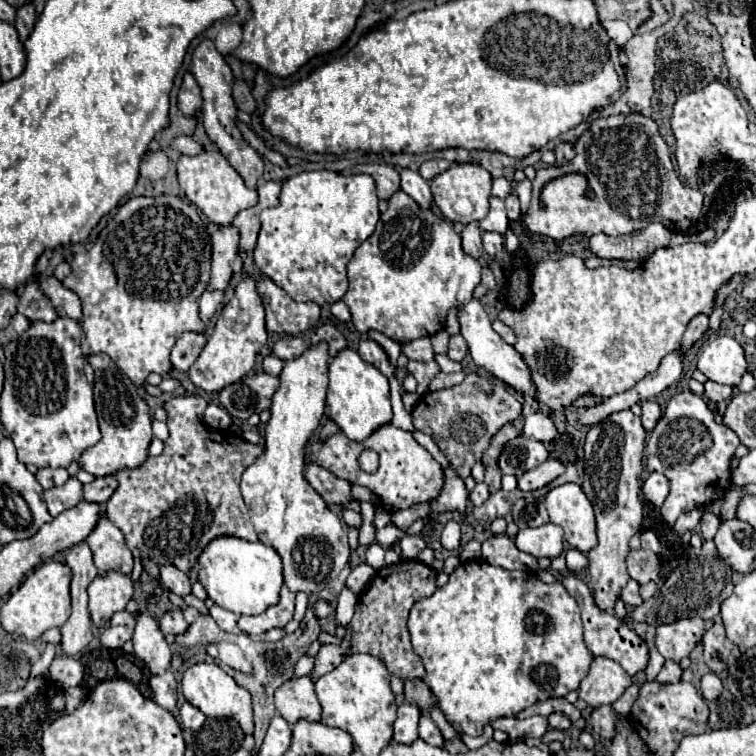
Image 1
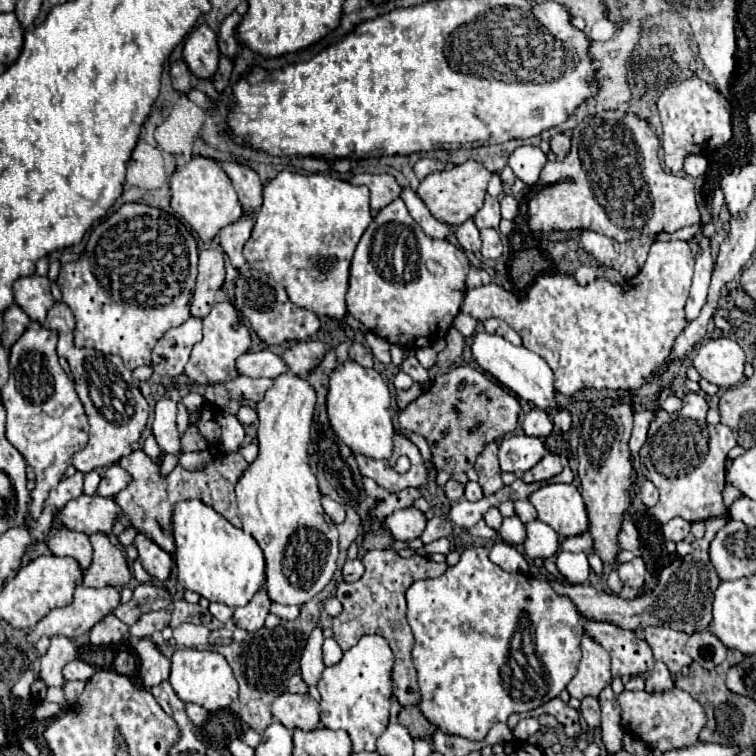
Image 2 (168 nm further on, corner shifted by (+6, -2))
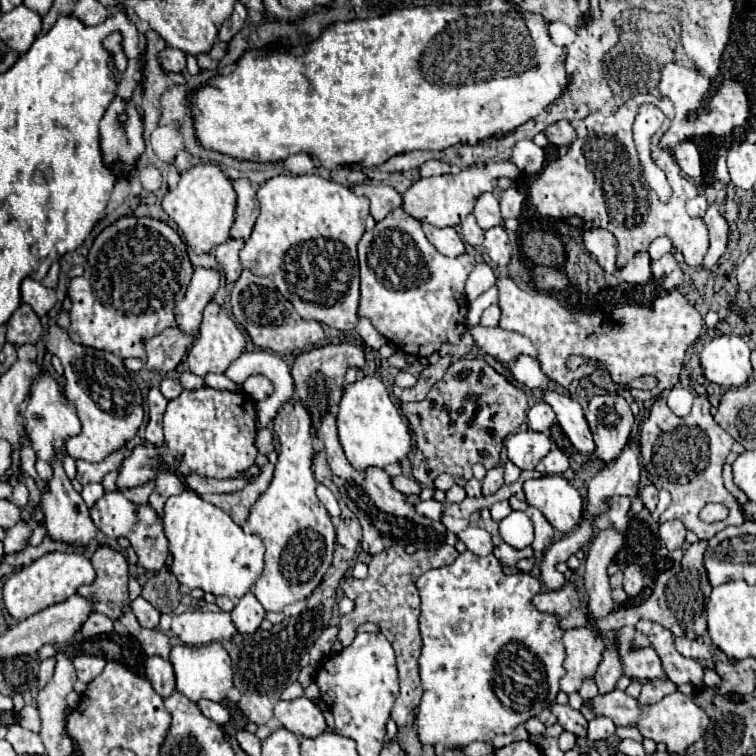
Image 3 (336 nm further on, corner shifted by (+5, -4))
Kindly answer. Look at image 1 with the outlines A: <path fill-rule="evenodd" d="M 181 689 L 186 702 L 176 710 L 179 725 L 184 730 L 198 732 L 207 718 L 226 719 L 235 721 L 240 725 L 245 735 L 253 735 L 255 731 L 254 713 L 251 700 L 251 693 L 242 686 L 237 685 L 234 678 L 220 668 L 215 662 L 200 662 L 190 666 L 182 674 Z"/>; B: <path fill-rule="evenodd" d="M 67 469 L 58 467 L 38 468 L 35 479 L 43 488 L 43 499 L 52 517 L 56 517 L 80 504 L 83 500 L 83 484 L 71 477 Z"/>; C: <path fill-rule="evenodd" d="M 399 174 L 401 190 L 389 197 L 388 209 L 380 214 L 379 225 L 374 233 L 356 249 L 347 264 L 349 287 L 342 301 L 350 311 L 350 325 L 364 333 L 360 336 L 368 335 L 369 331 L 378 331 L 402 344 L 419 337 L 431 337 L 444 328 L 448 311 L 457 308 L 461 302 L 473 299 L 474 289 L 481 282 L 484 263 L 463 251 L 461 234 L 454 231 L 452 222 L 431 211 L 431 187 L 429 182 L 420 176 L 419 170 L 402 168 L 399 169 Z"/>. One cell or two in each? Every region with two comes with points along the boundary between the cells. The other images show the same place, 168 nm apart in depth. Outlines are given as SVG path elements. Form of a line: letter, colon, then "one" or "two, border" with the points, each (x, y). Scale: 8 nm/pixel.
A: two, border (186, 702), (193, 704), (207, 717)
B: two, border (70, 478), (62, 484), (43, 490)
C: two, border (400, 190), (403, 190), (417, 204), (429, 208)

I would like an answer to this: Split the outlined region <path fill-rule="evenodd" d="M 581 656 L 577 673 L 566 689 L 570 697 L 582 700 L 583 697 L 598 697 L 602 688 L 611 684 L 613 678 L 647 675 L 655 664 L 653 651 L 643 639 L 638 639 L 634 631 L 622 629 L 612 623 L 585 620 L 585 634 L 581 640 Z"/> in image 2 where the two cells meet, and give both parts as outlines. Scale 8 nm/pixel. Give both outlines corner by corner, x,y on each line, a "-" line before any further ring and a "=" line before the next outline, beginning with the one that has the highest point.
585,620
585,634
602,644
611,657
613,678
647,675
655,664
653,651
634,631
612,623
=
588,634
582,636
580,648
577,673
566,689
571,698
582,700
588,696
598,697
602,688
613,681
611,657
602,644

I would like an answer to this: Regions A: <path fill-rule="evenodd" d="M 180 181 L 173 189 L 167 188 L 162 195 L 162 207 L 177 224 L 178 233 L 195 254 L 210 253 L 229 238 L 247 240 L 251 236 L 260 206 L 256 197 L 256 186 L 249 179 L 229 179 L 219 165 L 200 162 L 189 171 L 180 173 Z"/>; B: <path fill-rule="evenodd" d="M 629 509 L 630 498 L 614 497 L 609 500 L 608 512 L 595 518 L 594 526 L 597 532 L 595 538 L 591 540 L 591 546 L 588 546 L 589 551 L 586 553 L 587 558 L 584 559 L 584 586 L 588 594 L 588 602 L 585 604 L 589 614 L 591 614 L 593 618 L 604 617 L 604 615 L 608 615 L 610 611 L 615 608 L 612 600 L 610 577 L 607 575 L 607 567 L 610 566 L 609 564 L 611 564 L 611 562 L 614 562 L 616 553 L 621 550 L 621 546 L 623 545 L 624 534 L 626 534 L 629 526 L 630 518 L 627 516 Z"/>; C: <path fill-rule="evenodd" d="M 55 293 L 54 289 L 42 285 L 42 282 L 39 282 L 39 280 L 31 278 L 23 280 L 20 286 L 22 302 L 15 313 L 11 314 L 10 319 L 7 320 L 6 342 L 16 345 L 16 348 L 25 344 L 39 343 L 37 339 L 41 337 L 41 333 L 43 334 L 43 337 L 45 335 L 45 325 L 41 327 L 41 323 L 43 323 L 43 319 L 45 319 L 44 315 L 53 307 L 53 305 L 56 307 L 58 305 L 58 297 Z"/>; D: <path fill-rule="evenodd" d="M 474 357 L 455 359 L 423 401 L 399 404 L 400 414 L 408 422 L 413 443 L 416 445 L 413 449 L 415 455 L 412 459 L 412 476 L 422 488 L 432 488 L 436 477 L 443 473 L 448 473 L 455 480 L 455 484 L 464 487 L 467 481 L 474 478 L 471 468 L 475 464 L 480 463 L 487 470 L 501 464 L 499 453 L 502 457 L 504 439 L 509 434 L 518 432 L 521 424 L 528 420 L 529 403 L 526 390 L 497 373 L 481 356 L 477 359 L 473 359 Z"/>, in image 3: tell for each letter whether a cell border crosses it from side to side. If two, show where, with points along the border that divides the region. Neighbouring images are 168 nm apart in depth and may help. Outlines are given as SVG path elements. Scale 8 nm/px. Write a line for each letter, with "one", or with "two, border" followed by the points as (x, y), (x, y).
A: two, border (232, 181), (231, 186), (236, 197), (236, 208), (235, 218), (229, 232), (230, 237)
B: two, border (597, 531), (612, 526), (623, 534)
C: two, border (22, 302), (24, 301), (42, 319)
D: one

